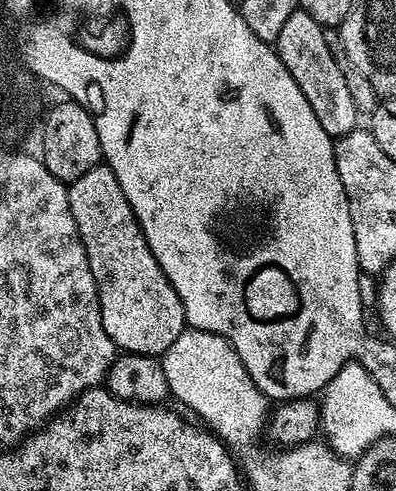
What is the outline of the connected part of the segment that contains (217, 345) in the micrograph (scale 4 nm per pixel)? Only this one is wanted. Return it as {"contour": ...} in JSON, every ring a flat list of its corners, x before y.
{"contour":[[187,329,172,341,172,345,161,356,164,377,170,386,170,395,178,398,186,407,191,407,217,438,227,447,238,451,250,451,268,427,268,400,262,390,252,381,248,369,240,361,240,357,232,349,232,345,224,337,213,335,207,331]]}

